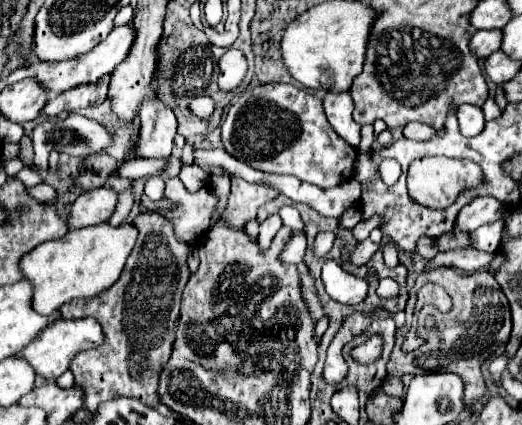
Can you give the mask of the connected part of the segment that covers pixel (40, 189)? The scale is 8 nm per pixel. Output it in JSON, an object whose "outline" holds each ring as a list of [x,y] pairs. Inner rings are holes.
{"outline":[[[37,184],[31,188],[31,194],[37,196],[37,200],[43,200],[43,202],[55,202],[57,200],[57,190],[49,184]]]}

